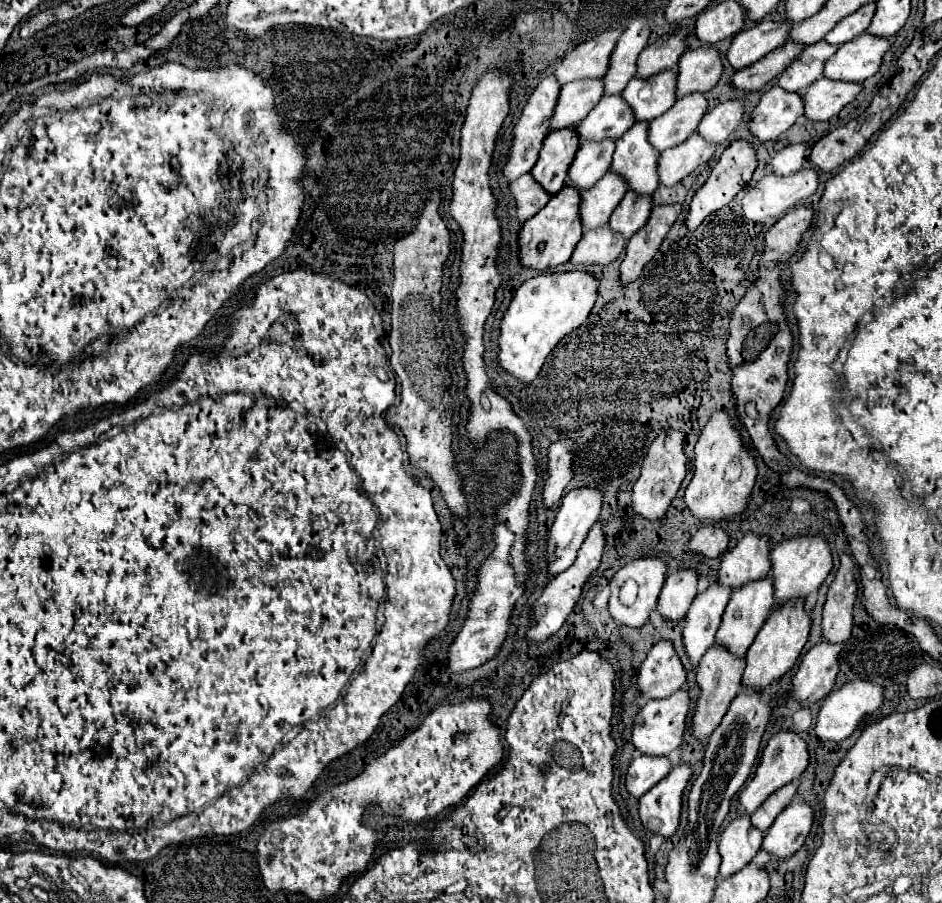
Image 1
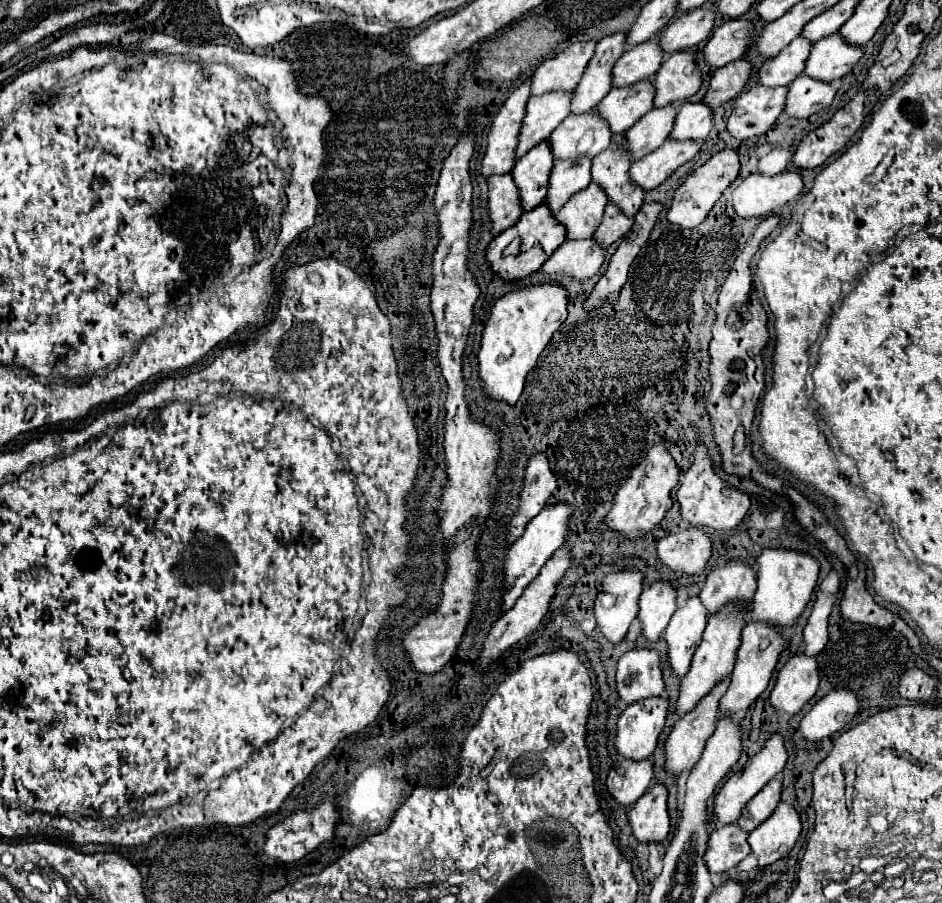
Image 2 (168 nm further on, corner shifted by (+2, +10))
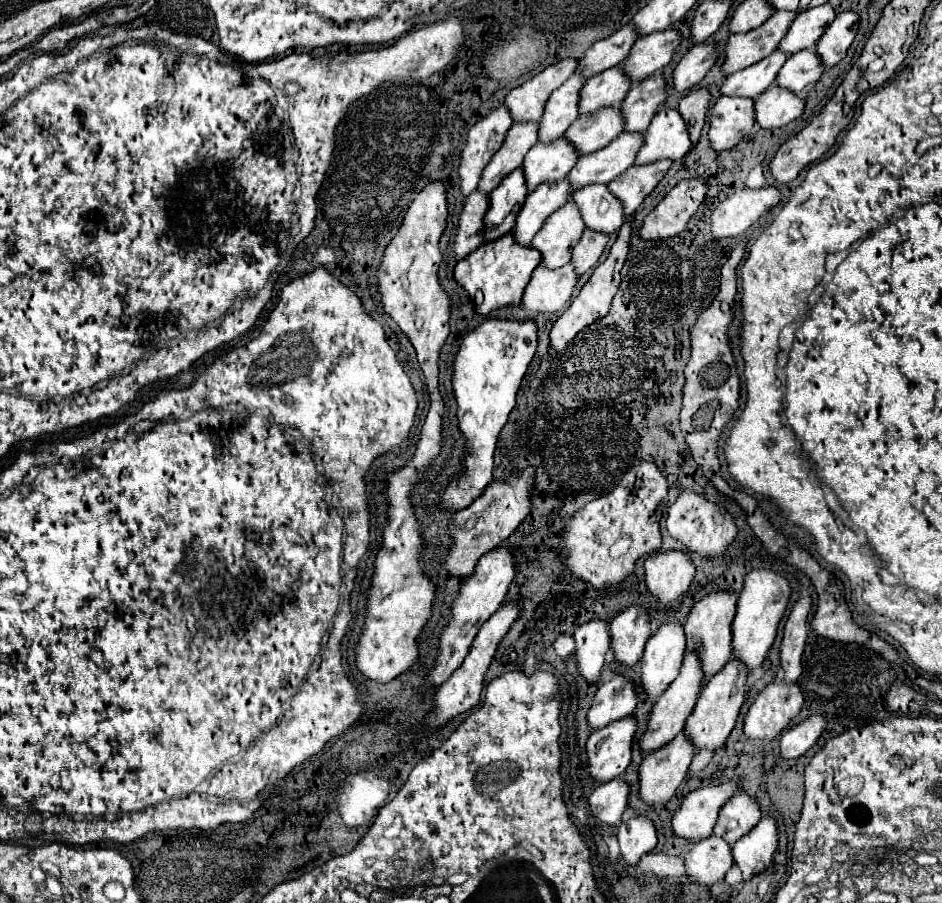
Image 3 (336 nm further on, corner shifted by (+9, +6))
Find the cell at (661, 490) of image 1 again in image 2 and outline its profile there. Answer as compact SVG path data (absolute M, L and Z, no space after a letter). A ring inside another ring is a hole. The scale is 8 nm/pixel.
M657 443L649 449L643 463L635 467L631 477L617 489L613 497L613 507L605 517L611 529L617 529L629 539L637 539L639 533L645 533L661 523L665 513L671 509L671 489L679 483L679 467L665 445Z

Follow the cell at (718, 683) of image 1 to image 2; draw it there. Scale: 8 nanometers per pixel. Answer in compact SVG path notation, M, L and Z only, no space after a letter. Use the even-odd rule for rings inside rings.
M727 675L727 681L721 681L719 685L715 685L715 689L711 689L711 693L707 693L707 697L703 697L703 701L699 701L699 705L691 711L691 713L685 713L673 727L671 735L667 737L667 743L665 743L665 751L667 751L667 769L673 773L673 775L681 775L683 771L691 769L701 753L703 753L703 747L705 747L705 741L711 737L711 733L715 731L715 723L717 723L717 717L719 717L719 699L723 697L727 685L731 683L729 679L731 675Z

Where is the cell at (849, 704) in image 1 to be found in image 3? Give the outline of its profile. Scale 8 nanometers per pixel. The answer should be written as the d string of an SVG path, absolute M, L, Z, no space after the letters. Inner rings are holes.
M820 715L808 717L800 725L788 729L780 739L780 757L782 759L798 759L804 755L820 737L826 727L826 719Z

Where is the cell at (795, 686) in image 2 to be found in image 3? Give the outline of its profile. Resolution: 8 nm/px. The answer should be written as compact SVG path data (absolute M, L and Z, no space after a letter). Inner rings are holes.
M796 683L766 685L744 717L744 735L754 741L772 741L798 715L802 703Z

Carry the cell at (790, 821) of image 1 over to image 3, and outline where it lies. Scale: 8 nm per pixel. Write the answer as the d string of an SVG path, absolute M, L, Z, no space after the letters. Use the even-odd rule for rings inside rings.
M772 817L760 819L756 829L746 833L732 845L732 859L742 871L742 879L748 881L772 865L772 855L778 847L778 829Z

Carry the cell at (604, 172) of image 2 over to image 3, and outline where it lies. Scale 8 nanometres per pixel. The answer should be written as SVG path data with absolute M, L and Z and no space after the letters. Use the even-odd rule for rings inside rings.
M588 185L572 193L586 229L596 233L616 233L624 223L624 209L606 185Z

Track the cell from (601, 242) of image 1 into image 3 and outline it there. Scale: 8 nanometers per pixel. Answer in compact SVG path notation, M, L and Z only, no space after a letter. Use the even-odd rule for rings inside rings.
M564 265L554 271L544 267L534 269L532 279L522 297L524 309L532 315L558 313L572 297L576 281L578 275L574 273L572 265Z

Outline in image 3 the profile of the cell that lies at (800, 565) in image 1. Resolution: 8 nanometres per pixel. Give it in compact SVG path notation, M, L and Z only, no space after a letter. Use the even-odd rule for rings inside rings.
M756 569L746 575L744 589L736 603L736 617L732 621L732 657L738 659L748 669L748 673L760 667L766 659L768 649L774 643L778 623L786 611L788 597L790 585L782 575L766 569Z

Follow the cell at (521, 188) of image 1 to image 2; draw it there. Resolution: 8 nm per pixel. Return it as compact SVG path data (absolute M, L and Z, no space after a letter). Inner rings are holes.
M511 173L493 175L489 181L489 213L493 221L493 235L499 235L507 227L515 225L523 215L519 187L515 187L515 179Z

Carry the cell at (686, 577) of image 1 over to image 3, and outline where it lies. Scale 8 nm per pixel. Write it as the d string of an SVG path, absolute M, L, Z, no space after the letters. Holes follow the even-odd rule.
M628 607L610 621L610 647L614 651L614 661L632 667L640 661L644 645L650 637L648 613L642 607Z

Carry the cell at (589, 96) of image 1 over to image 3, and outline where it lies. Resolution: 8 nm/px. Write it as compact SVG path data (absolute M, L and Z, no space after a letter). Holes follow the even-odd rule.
M538 123L512 125L510 131L506 133L502 147L494 153L490 163L484 167L478 189L484 193L492 193L508 173L518 169L528 149L538 141L536 135L538 135Z

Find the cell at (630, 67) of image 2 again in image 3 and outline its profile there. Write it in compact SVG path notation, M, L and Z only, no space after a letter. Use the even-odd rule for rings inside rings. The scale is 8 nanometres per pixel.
M620 67L598 73L596 77L588 79L580 89L580 115L590 115L604 107L618 107L626 97L630 85L632 81L622 73Z

